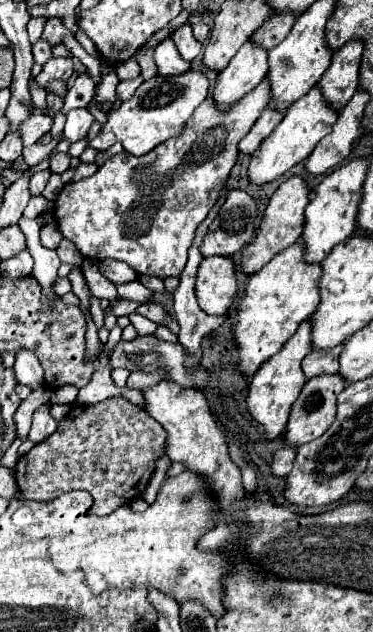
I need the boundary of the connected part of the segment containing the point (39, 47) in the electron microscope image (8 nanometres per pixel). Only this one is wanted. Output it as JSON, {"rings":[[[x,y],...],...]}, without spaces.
{"rings":[[[39,38],[35,44],[33,44],[33,58],[37,64],[45,64],[47,58],[51,58],[51,44],[45,40],[45,38]]]}

